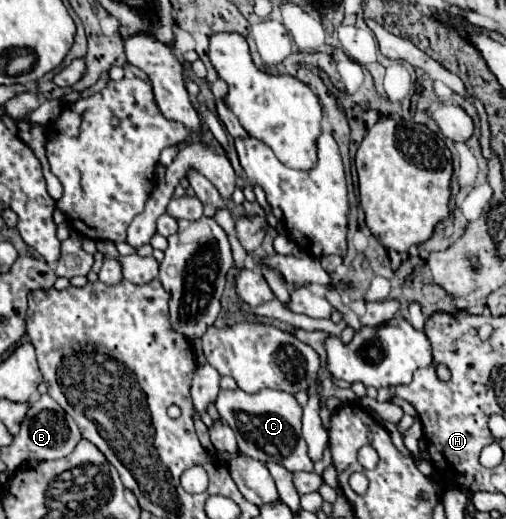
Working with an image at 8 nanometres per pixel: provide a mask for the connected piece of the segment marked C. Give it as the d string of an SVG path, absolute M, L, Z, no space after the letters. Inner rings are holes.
M221 390L217 394L215 406L233 428L237 436L239 450L261 462L275 462L287 470L313 472L313 460L307 454L307 442L301 434L301 414L303 408L293 394L281 390L261 390L257 394L247 394L243 390Z

